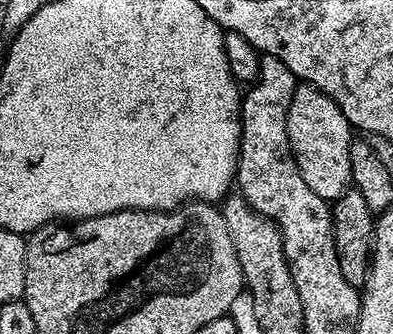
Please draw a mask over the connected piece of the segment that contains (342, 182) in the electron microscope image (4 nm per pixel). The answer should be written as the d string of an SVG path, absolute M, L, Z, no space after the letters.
M296 84L291 100L291 135L294 148L316 189L328 199L338 199L348 188L351 175L351 121L327 93L315 85Z

